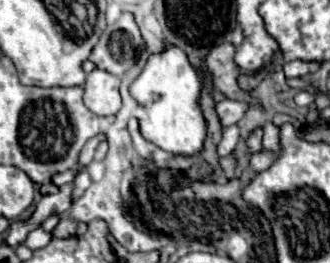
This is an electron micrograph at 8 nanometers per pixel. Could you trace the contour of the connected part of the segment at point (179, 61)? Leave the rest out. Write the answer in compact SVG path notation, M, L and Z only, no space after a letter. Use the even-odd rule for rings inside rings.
M173 46L151 56L145 64L145 70L131 84L131 96L145 108L145 116L139 120L143 138L167 152L173 152L175 156L195 156L201 152L205 140L205 120L197 108L199 92L201 76L189 64L183 50Z

